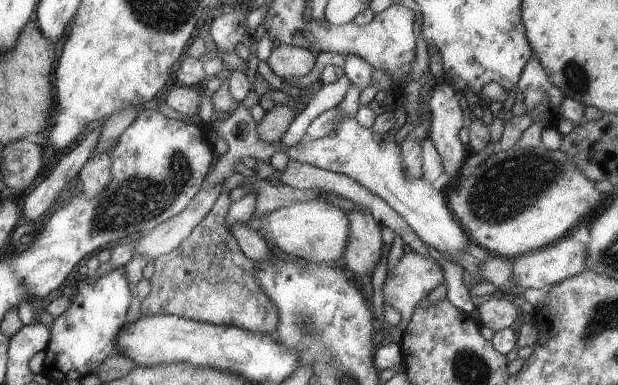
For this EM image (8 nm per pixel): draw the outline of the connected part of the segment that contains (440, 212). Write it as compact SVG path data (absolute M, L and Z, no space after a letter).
M343 117L341 121L338 123L338 126L335 128L333 134L324 136L322 138L317 138L316 140L311 139L302 139L301 144L291 147L286 147L282 144L282 142L276 142L276 144L280 144L280 150L277 151L284 151L286 155L290 159L294 159L295 161L298 161L300 163L308 163L312 166L326 169L327 171L334 171L335 173L342 173L346 176L349 176L352 178L352 180L355 180L358 184L361 184L364 186L364 188L367 188L372 194L375 194L376 196L379 196L392 208L392 210L395 210L404 220L410 225L410 228L414 230L414 232L420 237L420 240L423 240L426 243L426 246L430 249L437 250L438 252L441 252L444 254L450 254L450 255L460 255L462 252L467 252L468 244L472 244L469 240L469 236L465 233L465 230L461 227L461 224L459 223L459 220L454 216L454 213L448 208L447 203L447 197L446 197L446 190L444 187L438 187L434 184L432 184L428 179L425 179L424 177L420 178L412 178L405 169L404 163L403 163L403 156L401 155L401 144L396 141L396 129L393 129L391 131L388 131L387 133L376 133L372 127L370 128L364 128L363 126L360 126L360 123L355 119L355 117Z

